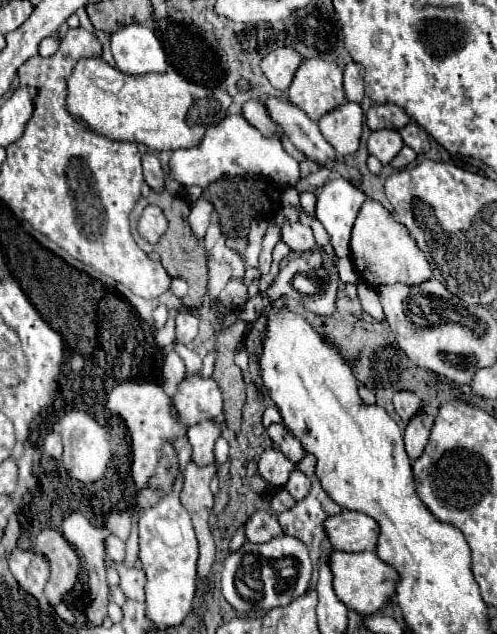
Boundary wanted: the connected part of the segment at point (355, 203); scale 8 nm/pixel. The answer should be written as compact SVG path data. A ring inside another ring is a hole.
M335 177L331 181L327 181L319 195L317 195L317 205L315 205L315 217L323 223L323 227L327 229L329 237L331 237L331 245L339 257L337 270L340 280L345 284L357 284L358 274L353 265L351 259L351 251L349 251L349 239L351 239L351 229L353 229L353 223L355 223L355 217L357 217L357 211L359 207L363 205L365 201L365 193L359 191L355 185L351 185L349 181L341 179L341 177Z

